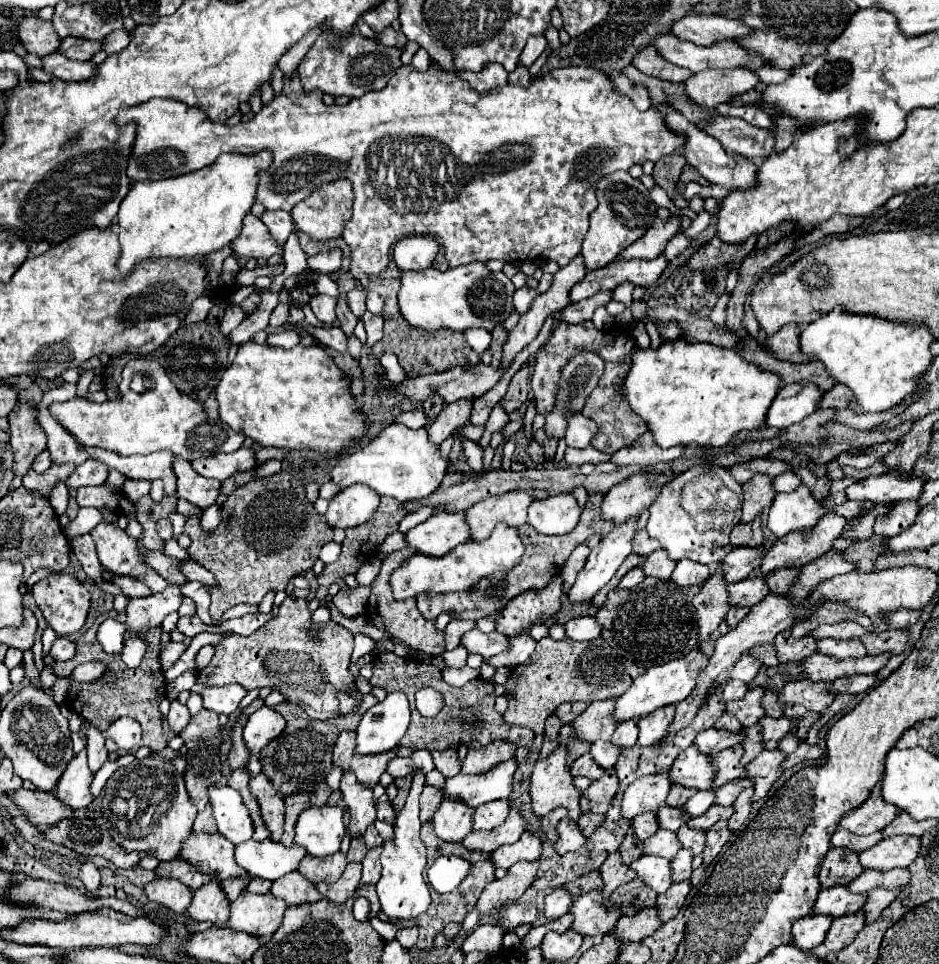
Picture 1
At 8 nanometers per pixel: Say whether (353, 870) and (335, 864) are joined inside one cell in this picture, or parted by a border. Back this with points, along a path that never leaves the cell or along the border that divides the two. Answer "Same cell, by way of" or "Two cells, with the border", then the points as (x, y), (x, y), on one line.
Two cells, with the border (316, 886), (318, 885), (318, 883), (336, 883), (336, 881), (340, 879), (340, 877), (342, 876), (344, 869), (346, 869), (347, 867), (347, 864)

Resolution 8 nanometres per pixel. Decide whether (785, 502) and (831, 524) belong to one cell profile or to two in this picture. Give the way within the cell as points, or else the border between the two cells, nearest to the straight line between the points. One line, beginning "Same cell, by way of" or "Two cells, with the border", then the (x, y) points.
Two cells, with the border (779, 538), (794, 531), (807, 532), (807, 530), (811, 530), (813, 526), (816, 526), (816, 523), (824, 515), (833, 512)

